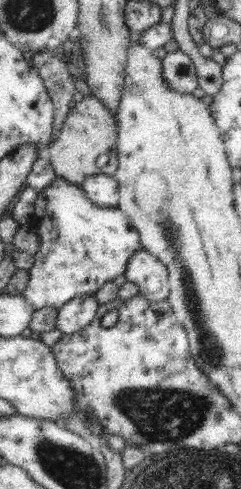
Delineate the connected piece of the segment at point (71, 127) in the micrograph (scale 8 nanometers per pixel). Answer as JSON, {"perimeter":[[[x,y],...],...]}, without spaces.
{"perimeter":[[[94,96],[84,97],[71,107],[65,118],[58,137],[43,154],[52,162],[56,177],[80,185],[84,179],[96,174],[113,176],[117,170],[117,121],[104,102]]]}

